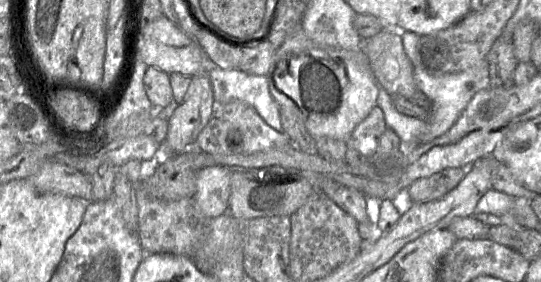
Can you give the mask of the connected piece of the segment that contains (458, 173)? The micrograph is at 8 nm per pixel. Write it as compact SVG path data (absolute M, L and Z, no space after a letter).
M446 168L415 180L407 191L412 203L433 201L442 198L456 188L464 177L464 168Z

